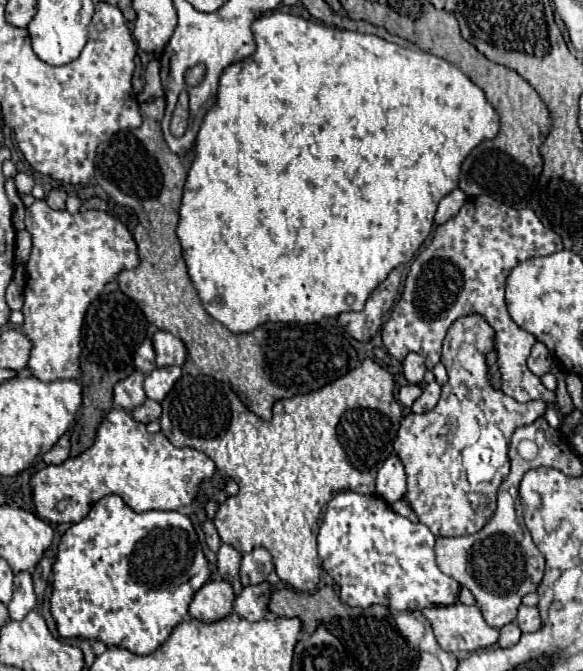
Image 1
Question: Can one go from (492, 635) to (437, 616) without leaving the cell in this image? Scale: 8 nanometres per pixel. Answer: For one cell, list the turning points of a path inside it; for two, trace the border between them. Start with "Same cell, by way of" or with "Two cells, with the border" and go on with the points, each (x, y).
Same cell, by way of (465, 627)

